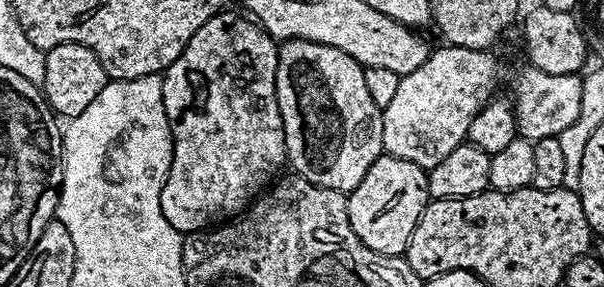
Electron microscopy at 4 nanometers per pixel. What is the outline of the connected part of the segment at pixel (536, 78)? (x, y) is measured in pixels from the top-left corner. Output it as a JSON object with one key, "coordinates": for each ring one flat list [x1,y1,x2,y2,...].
{"coordinates":[[525,67,513,81,511,100,513,111,517,114,520,136,532,142,560,137,579,115,579,103,583,103,583,80,578,74,553,75,537,68]]}

